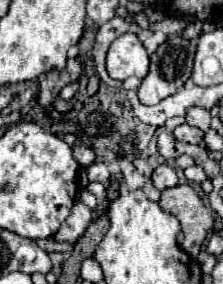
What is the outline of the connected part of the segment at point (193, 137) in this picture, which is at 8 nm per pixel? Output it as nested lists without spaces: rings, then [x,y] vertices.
[[[179,125],[173,131],[177,141],[185,141],[185,143],[195,143],[201,145],[203,143],[203,131],[199,131],[199,127],[191,127],[191,125]]]

